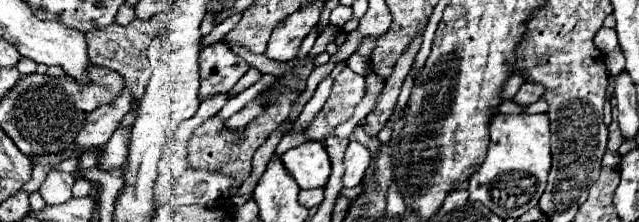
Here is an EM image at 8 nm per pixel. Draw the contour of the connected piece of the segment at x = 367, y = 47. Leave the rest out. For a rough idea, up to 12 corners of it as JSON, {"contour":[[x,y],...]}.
{"contour":[[367,38],[351,54],[349,66],[361,76],[371,74],[371,48],[375,38]]}

